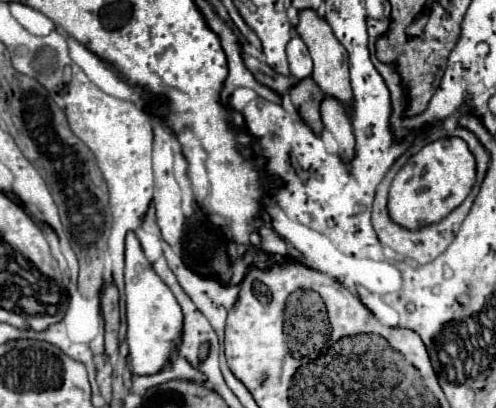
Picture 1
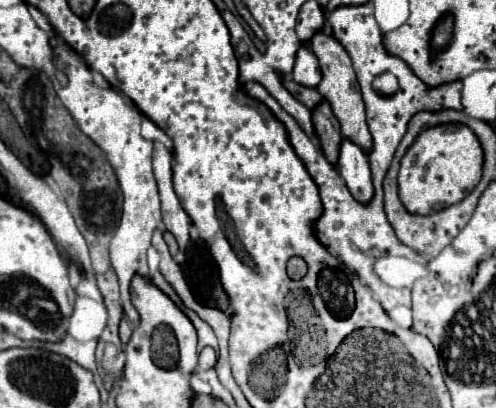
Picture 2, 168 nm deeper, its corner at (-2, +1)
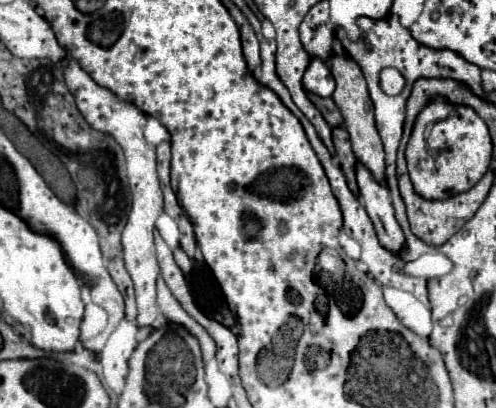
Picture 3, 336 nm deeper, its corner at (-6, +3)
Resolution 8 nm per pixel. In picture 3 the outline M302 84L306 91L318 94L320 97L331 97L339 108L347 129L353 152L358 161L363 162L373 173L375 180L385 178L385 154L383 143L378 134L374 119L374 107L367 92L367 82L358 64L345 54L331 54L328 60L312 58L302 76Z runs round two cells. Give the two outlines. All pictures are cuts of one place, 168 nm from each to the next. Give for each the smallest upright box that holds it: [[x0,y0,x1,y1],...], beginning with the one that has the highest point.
[[327,53,385,180],[302,58,335,97]]

